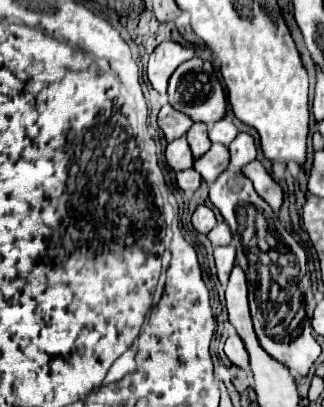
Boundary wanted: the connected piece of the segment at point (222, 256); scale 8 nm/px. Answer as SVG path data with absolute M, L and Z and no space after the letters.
M222 246L222 248L214 248L214 260L216 260L216 270L218 270L218 280L226 286L230 270L234 266L234 246Z

